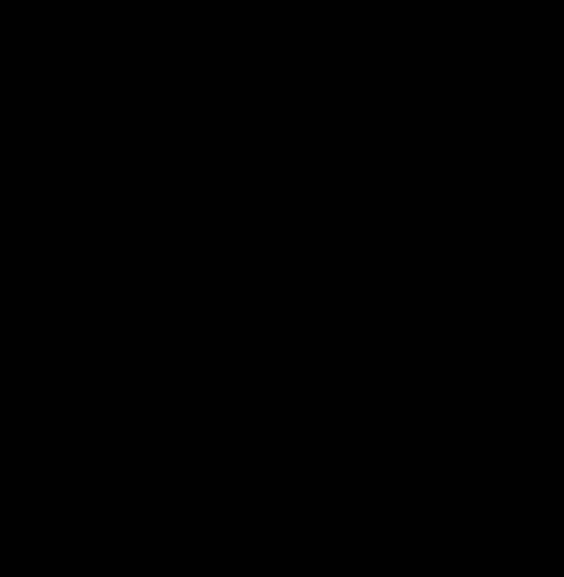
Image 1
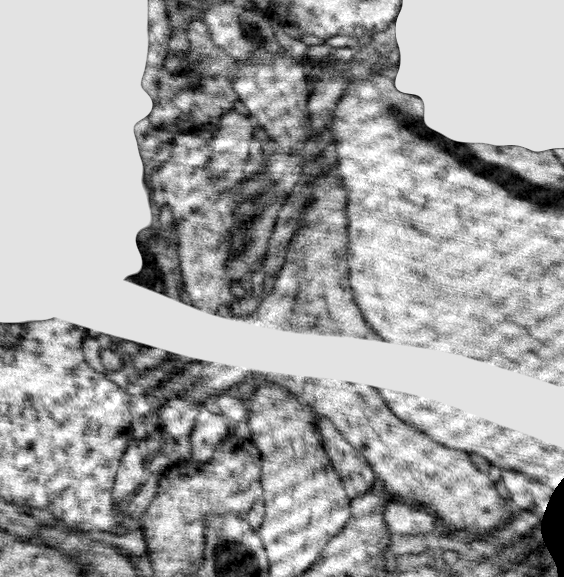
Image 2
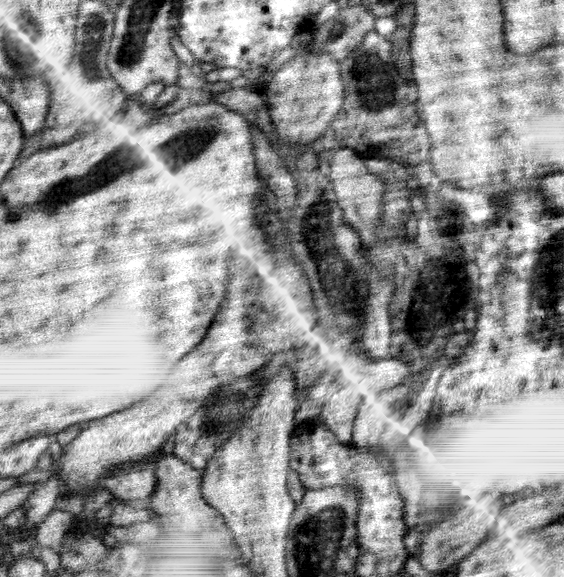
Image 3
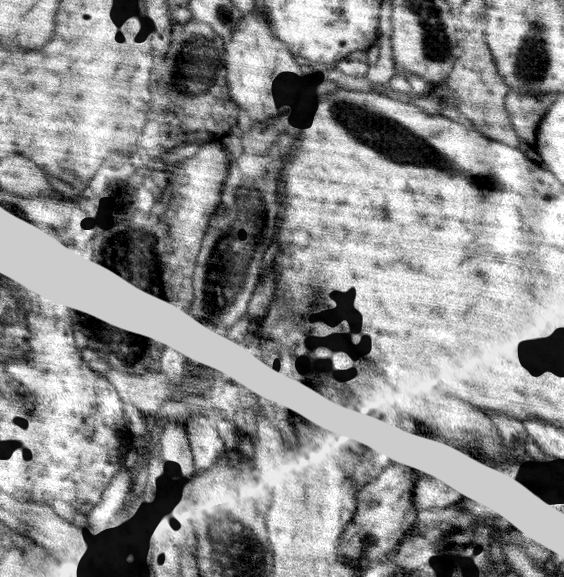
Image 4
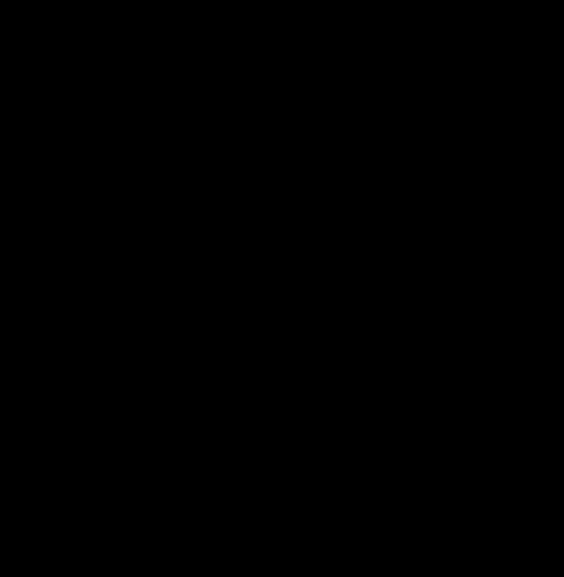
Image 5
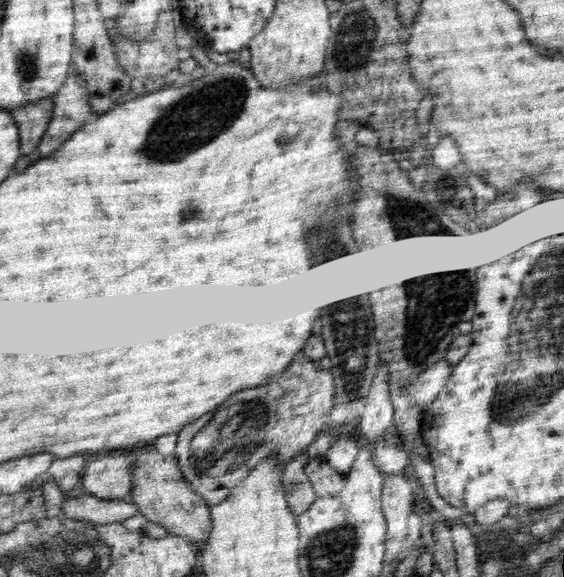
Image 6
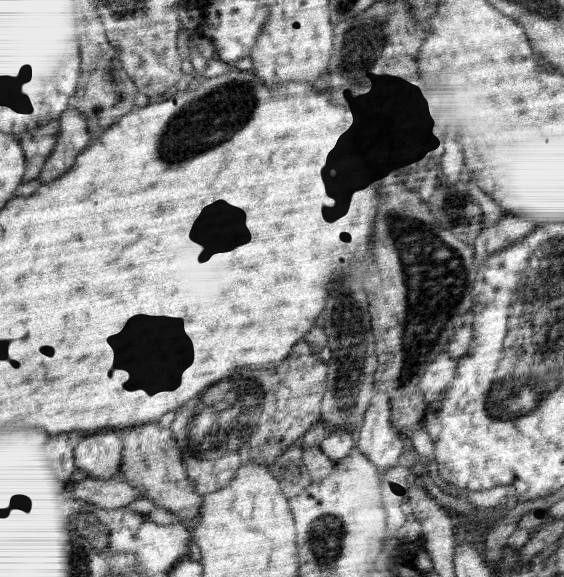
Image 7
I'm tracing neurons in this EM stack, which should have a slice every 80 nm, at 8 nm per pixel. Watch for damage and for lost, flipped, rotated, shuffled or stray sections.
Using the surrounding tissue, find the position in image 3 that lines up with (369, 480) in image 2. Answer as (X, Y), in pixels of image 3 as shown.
(180, 450)

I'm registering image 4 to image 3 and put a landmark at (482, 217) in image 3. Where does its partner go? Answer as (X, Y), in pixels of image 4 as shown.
(89, 194)

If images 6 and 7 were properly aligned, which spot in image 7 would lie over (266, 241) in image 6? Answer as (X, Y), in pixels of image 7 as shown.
(269, 253)

